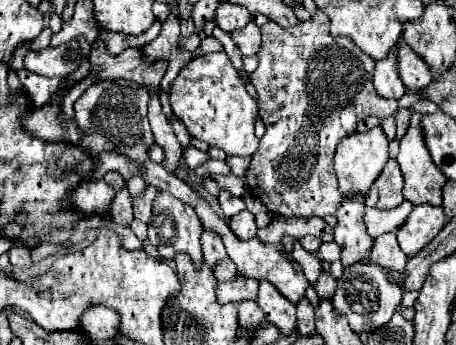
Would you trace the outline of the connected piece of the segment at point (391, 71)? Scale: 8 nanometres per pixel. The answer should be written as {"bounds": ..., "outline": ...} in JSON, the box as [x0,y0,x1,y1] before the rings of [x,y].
{"bounds":[373,47,405,99],"outline":[[[393,47],[385,59],[375,61],[373,85],[379,91],[379,95],[387,99],[401,99],[401,95],[405,93],[405,85],[399,79],[399,71],[397,71],[397,53],[399,47]]]}

